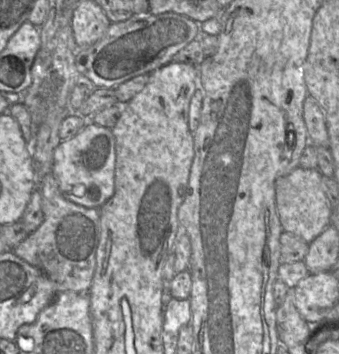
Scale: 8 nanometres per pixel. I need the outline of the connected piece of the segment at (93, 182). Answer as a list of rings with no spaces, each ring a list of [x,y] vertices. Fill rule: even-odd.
[[[95,123],[85,126],[70,139],[63,140],[53,153],[52,173],[67,200],[99,209],[114,194],[115,138],[112,130]]]

